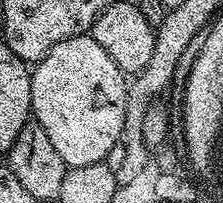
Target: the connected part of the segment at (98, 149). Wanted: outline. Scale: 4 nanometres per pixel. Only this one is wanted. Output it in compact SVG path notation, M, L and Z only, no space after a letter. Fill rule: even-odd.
M85 34L58 42L31 73L32 116L46 130L54 150L62 154L65 166L77 168L107 161L113 146L121 143L128 109L129 85L114 58Z

